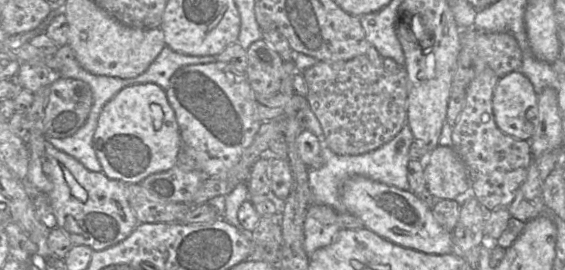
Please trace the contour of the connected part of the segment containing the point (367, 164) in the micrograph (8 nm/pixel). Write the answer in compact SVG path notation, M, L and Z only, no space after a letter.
M309 106L299 111L297 116L303 119L304 129L310 130L318 138L321 156L324 161L321 168L309 169L309 186L312 193L312 200L315 204L328 205L337 213L348 213L342 201L341 190L344 183L355 176L363 176L401 190L410 190L410 184L408 182L409 150L415 138L407 123L392 140L373 151L359 155L339 155L329 147L320 122Z

